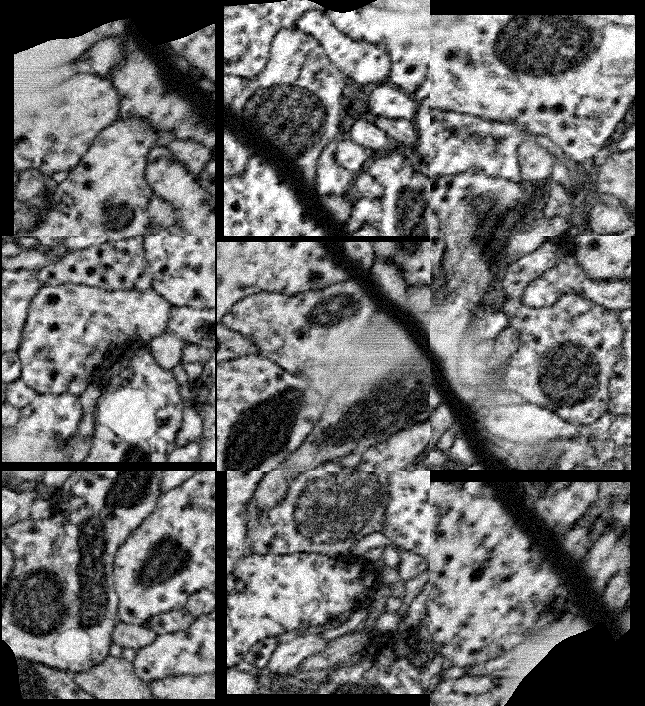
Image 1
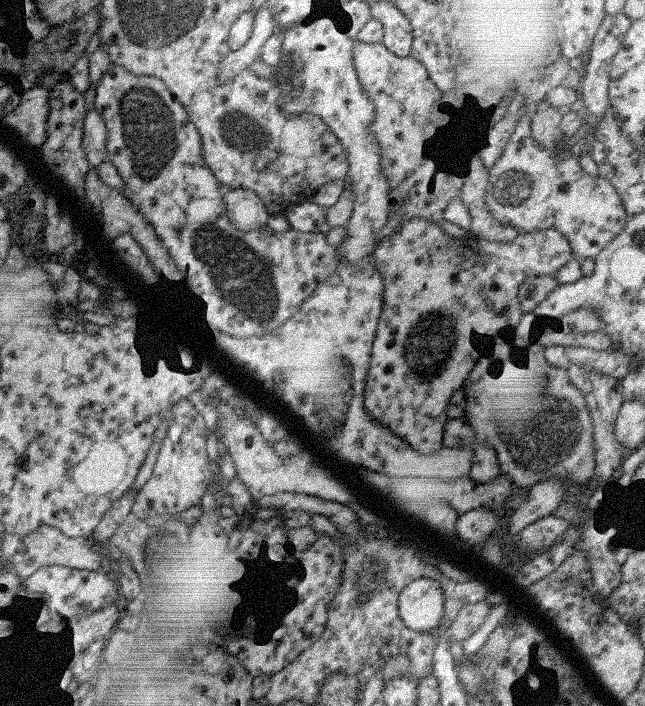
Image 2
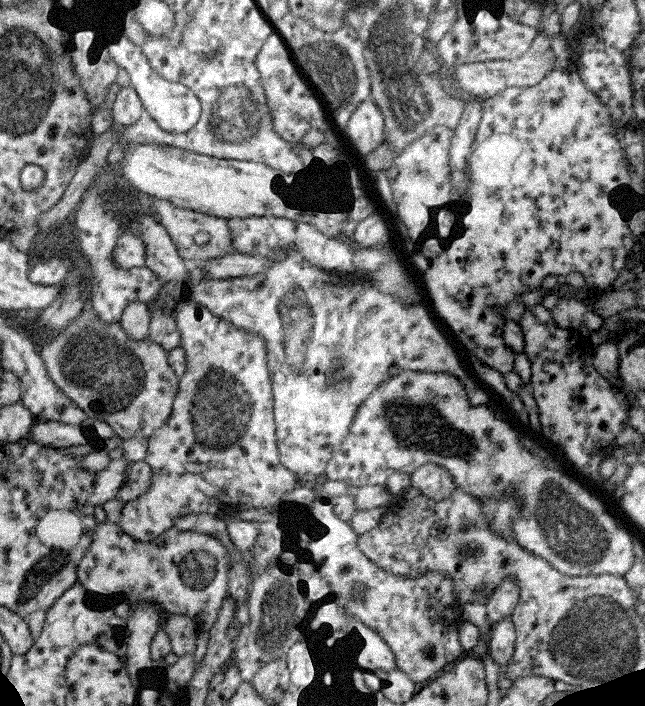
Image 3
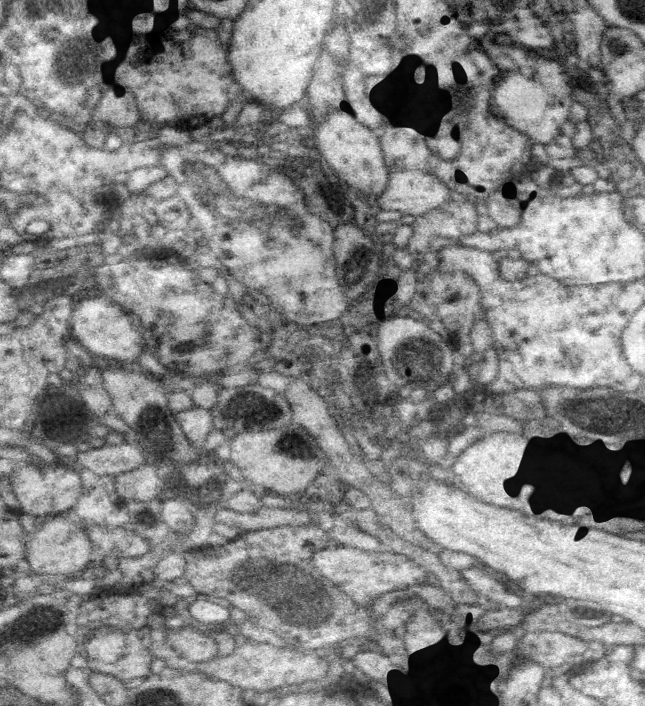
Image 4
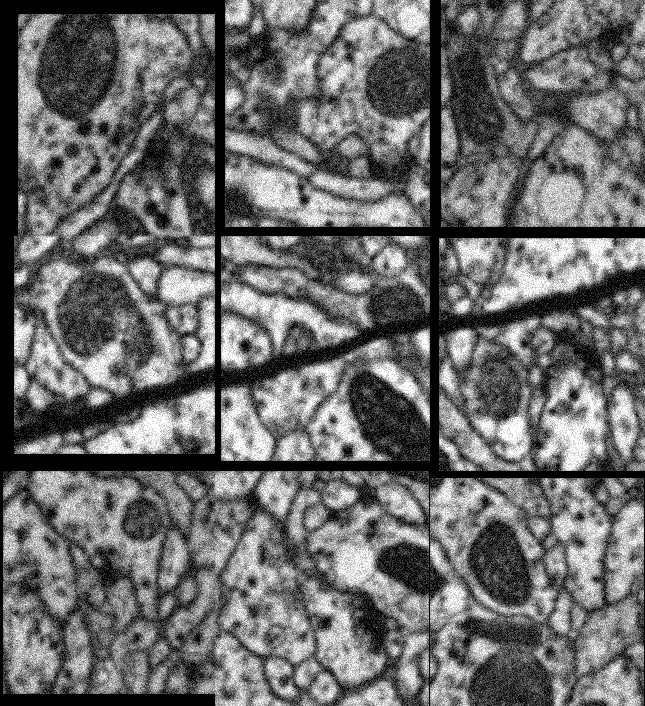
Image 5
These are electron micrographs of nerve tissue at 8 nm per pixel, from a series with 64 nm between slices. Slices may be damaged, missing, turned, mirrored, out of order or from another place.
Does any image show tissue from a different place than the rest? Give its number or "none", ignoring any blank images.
4

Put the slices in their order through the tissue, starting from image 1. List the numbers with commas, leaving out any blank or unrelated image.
1, 5, 2, 3

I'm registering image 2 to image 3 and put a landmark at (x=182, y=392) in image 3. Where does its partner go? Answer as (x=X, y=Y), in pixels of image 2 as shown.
(x=462, y=372)

